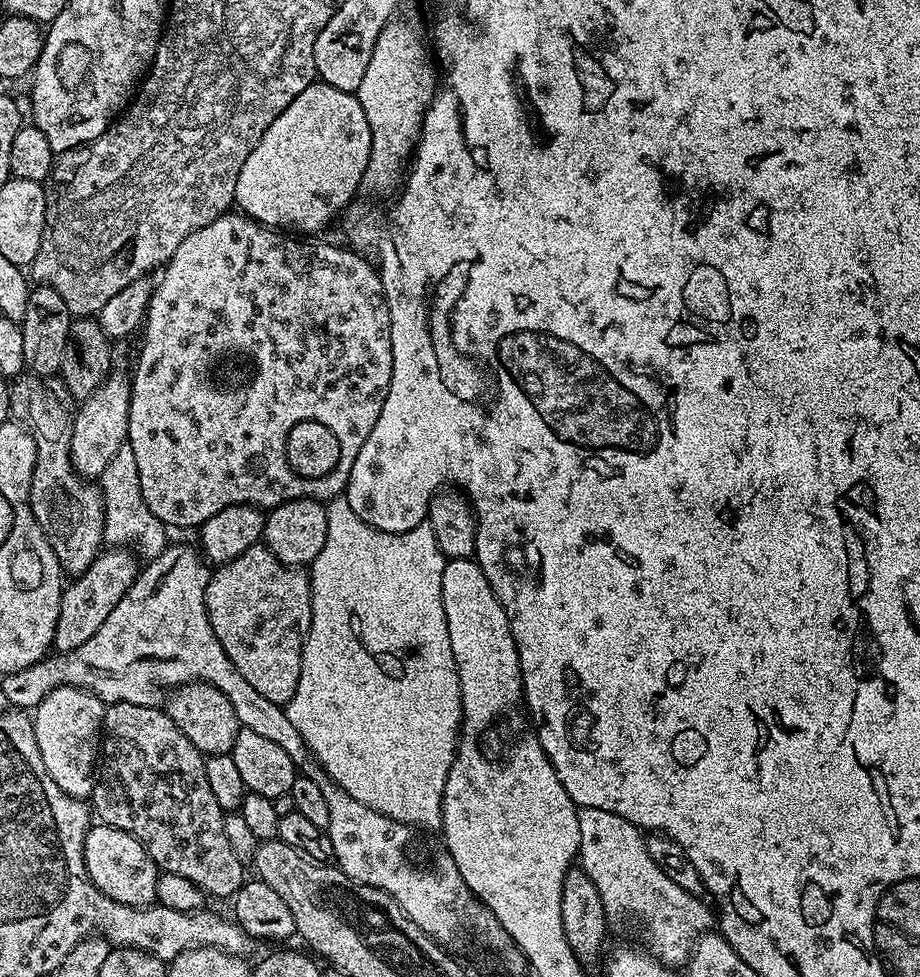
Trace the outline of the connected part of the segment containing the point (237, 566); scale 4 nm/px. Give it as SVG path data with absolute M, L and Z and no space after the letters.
M263 543L255 544L228 564L221 564L209 575L206 586L206 614L222 650L234 662L238 674L258 690L258 694L270 698L270 702L286 706L298 690L298 674L302 666L304 636L312 621L312 578L303 567L291 568L278 562Z

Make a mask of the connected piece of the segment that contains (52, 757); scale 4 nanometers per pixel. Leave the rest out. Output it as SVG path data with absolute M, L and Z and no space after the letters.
M70 686L52 691L33 713L35 740L47 772L68 796L89 799L98 772L105 704L97 696Z

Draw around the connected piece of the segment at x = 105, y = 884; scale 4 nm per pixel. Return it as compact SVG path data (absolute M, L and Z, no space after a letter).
M97 823L89 827L84 839L84 865L92 885L114 902L122 902L131 908L146 908L156 898L156 863L146 850L128 832Z

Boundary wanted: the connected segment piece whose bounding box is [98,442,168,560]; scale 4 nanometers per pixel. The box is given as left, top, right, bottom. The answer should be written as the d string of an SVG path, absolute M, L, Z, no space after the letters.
M128 443L118 448L103 474L98 477L98 487L104 502L104 541L107 545L123 548L136 546L135 551L146 560L156 557L167 547L167 527L158 518L154 518L146 506L134 450Z

